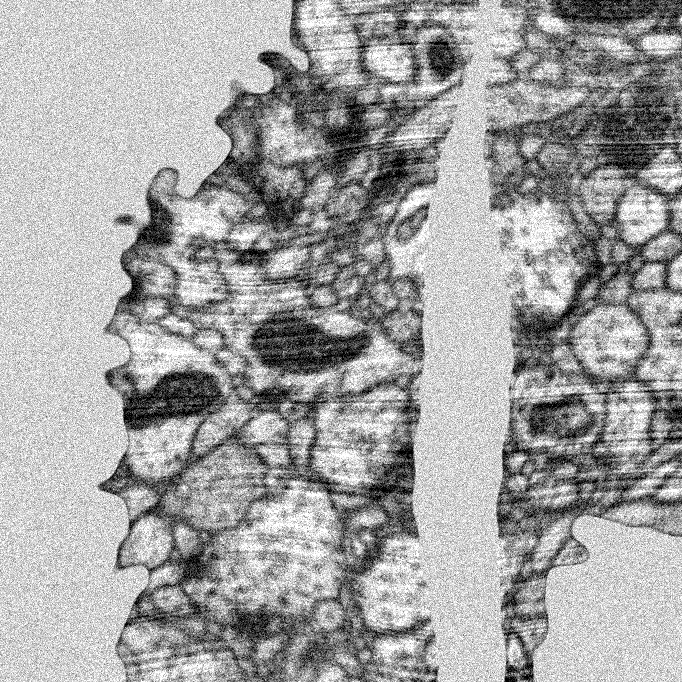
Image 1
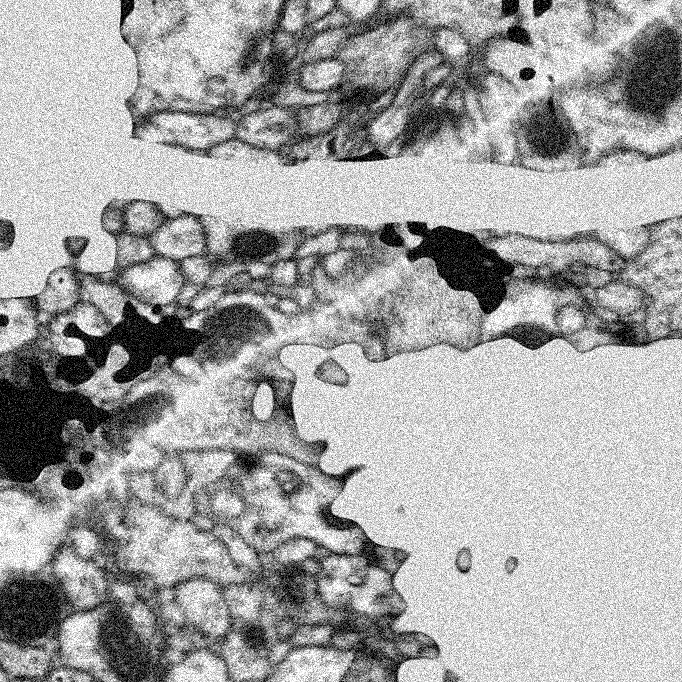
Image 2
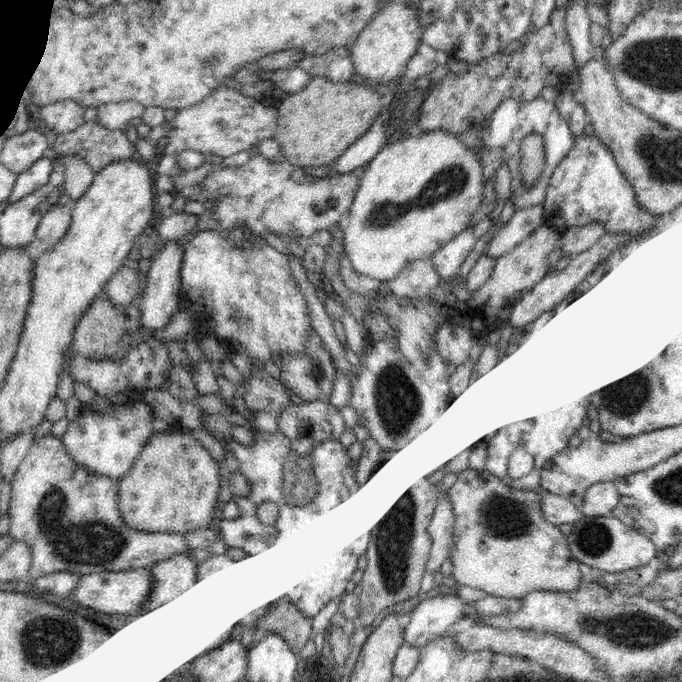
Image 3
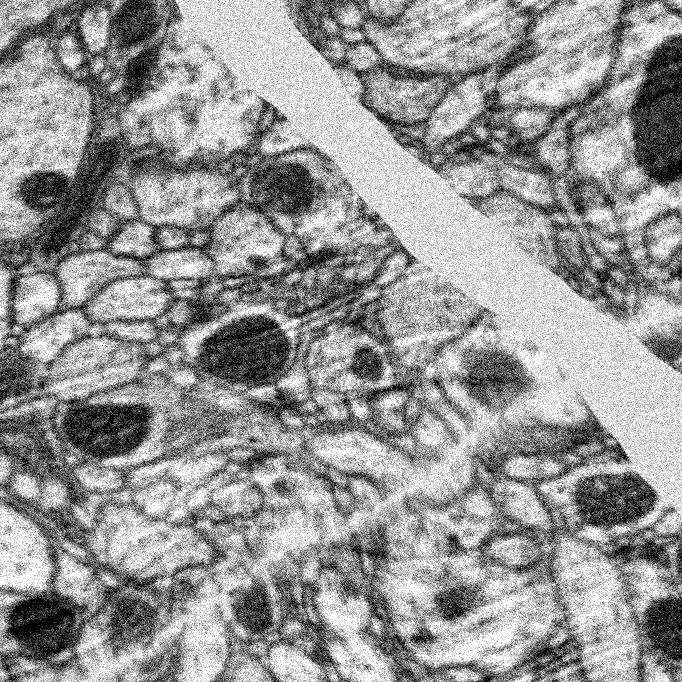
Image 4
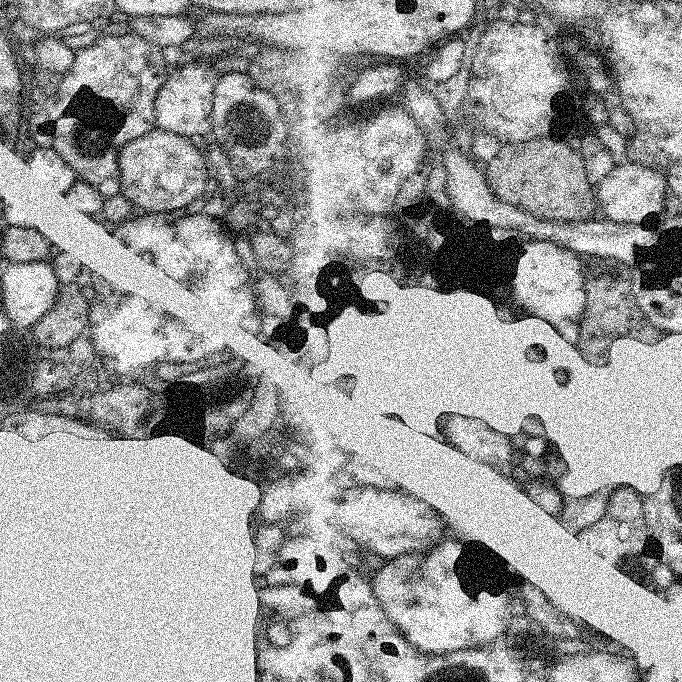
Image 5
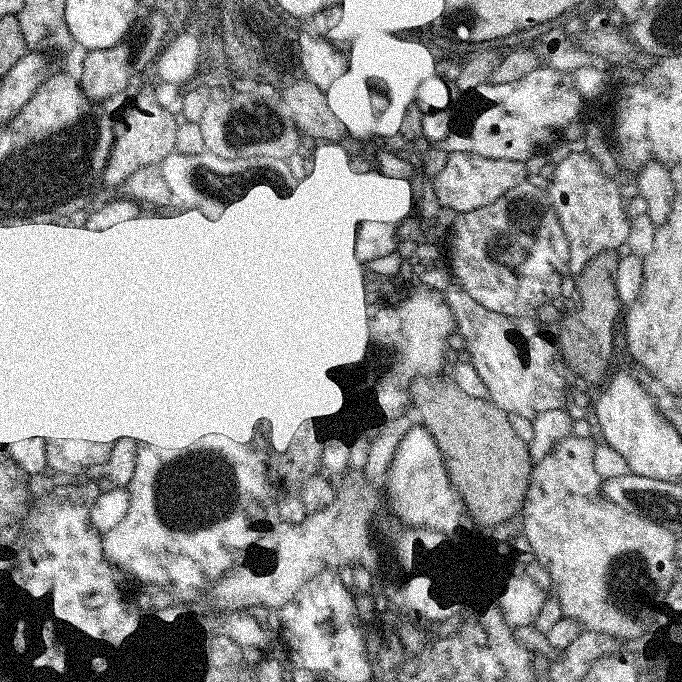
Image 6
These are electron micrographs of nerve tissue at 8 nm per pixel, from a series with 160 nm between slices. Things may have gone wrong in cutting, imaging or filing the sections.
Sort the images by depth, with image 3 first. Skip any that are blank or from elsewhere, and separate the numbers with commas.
3, 5, 1, 6, 4, 2

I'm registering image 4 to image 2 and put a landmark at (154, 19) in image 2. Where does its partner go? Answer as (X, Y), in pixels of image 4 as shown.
(182, 87)

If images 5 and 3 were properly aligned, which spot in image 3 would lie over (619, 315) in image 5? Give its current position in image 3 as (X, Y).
(478, 91)

